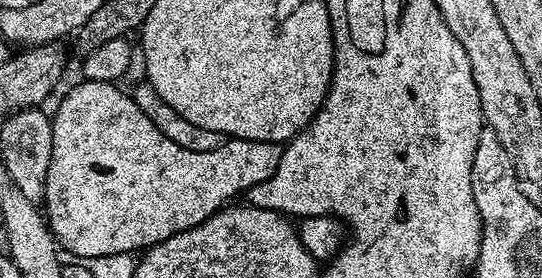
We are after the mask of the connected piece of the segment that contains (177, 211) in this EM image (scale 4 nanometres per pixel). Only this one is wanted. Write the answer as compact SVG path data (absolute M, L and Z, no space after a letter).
M82 79L81 84L77 84L61 100L61 105L57 108L57 113L52 113L51 123L53 126L53 149L51 150L51 164L47 170L45 178L45 199L43 201L43 215L53 232L53 239L57 241L62 249L70 252L70 257L84 258L86 261L94 260L100 256L110 256L111 254L140 253L146 248L153 248L159 242L179 234L183 230L191 230L195 226L202 224L207 218L211 218L220 212L222 208L230 203L232 196L248 193L256 183L265 183L271 174L275 174L277 163L281 157L282 145L271 142L259 142L258 140L235 140L226 139L215 150L183 150L176 142L171 142L171 138L163 138L163 133L155 127L155 122L135 106L132 95L125 92L116 83L95 82L94 80Z

